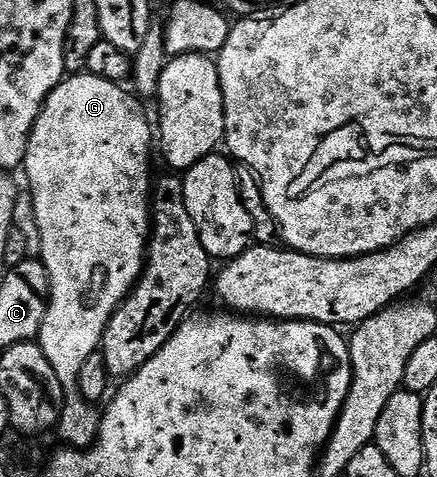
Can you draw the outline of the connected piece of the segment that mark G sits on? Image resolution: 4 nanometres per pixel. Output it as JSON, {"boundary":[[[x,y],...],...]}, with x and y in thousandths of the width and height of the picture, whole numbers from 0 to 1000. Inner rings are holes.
{"boundary":[[[165,155],[140,168],[135,180],[110,199],[110,212],[87,239],[87,247],[73,266],[73,279],[59,306],[59,323],[50,346],[50,361],[64,367],[69,409],[78,423],[78,457],[87,457],[87,482],[96,491],[96,524],[89,543],[110,570],[110,591],[114,597],[114,627],[110,631],[110,656],[92,686],[87,719],[92,732],[105,742],[114,767],[124,767],[124,784],[133,784],[133,801],[142,801],[146,811],[146,857],[137,870],[133,908],[146,920],[149,933],[176,943],[211,937],[220,929],[220,912],[229,899],[231,857],[217,847],[201,847],[188,834],[183,820],[183,778],[188,759],[206,751],[229,727],[229,713],[238,706],[243,683],[252,675],[256,660],[265,656],[275,637],[300,616],[320,585],[334,551],[334,530],[343,495],[343,413],[352,392],[352,367],[348,369],[348,310],[352,319],[352,260],[339,254],[339,243],[330,237],[330,226],[318,218],[300,191],[291,193],[291,182],[252,172],[243,164],[224,164],[208,155]]]}

